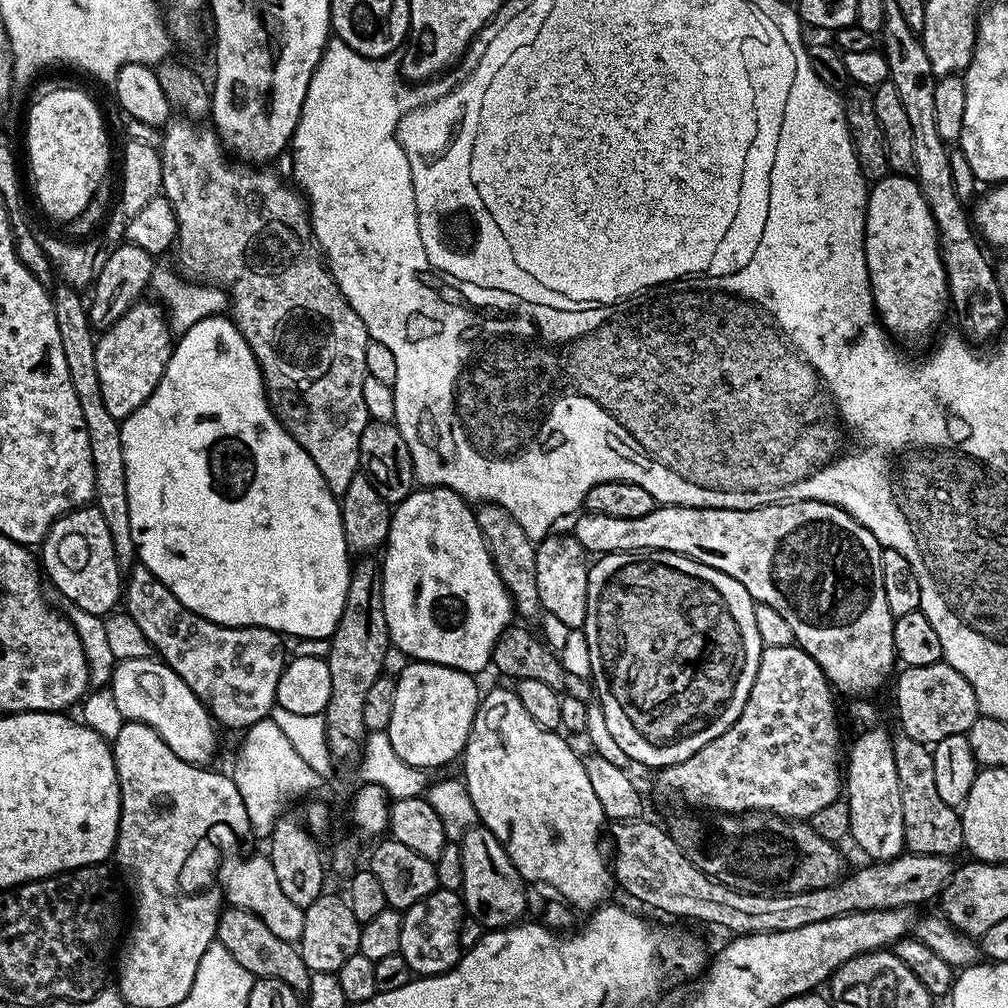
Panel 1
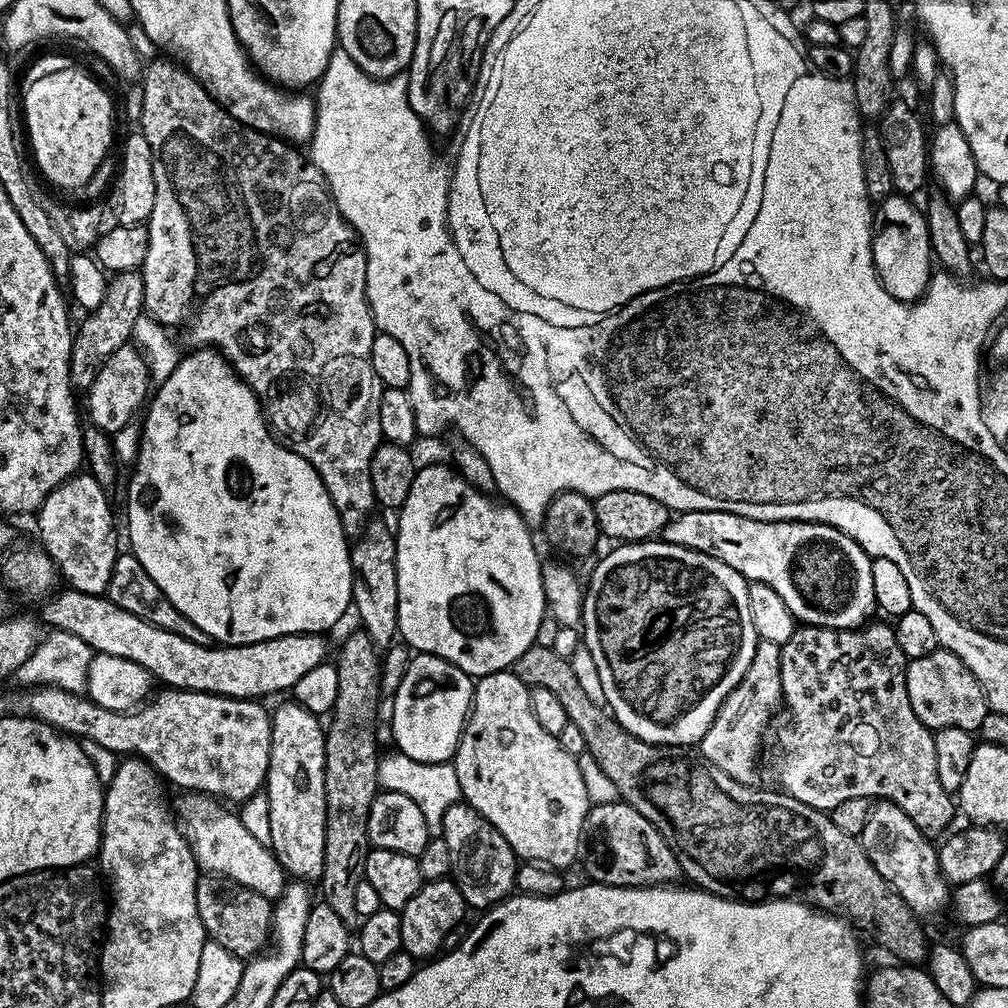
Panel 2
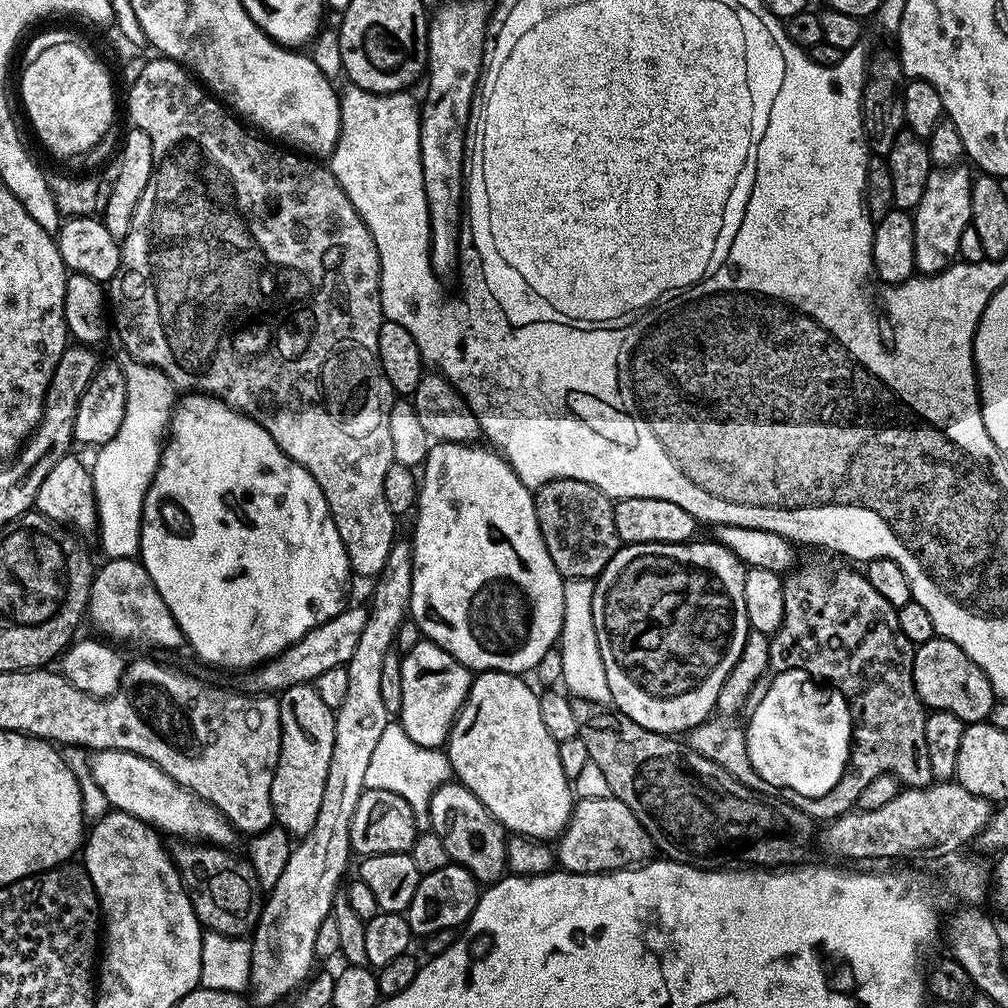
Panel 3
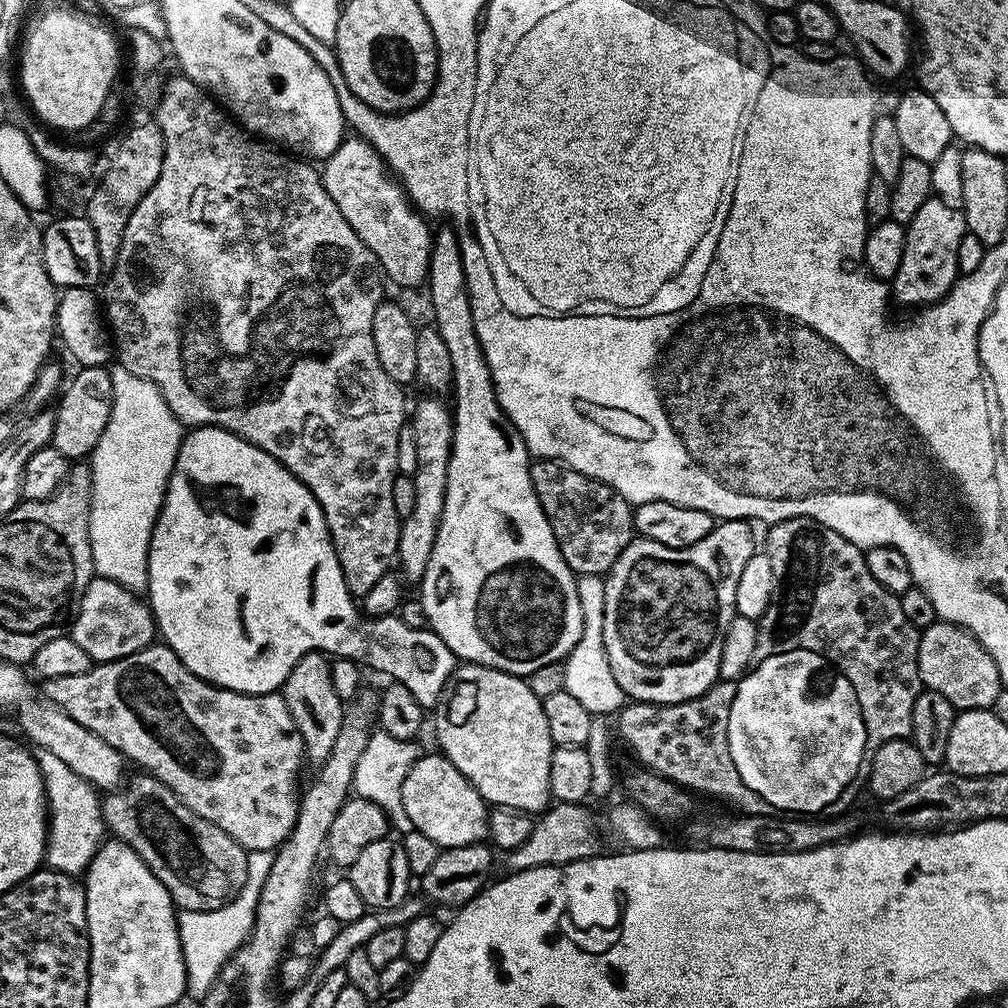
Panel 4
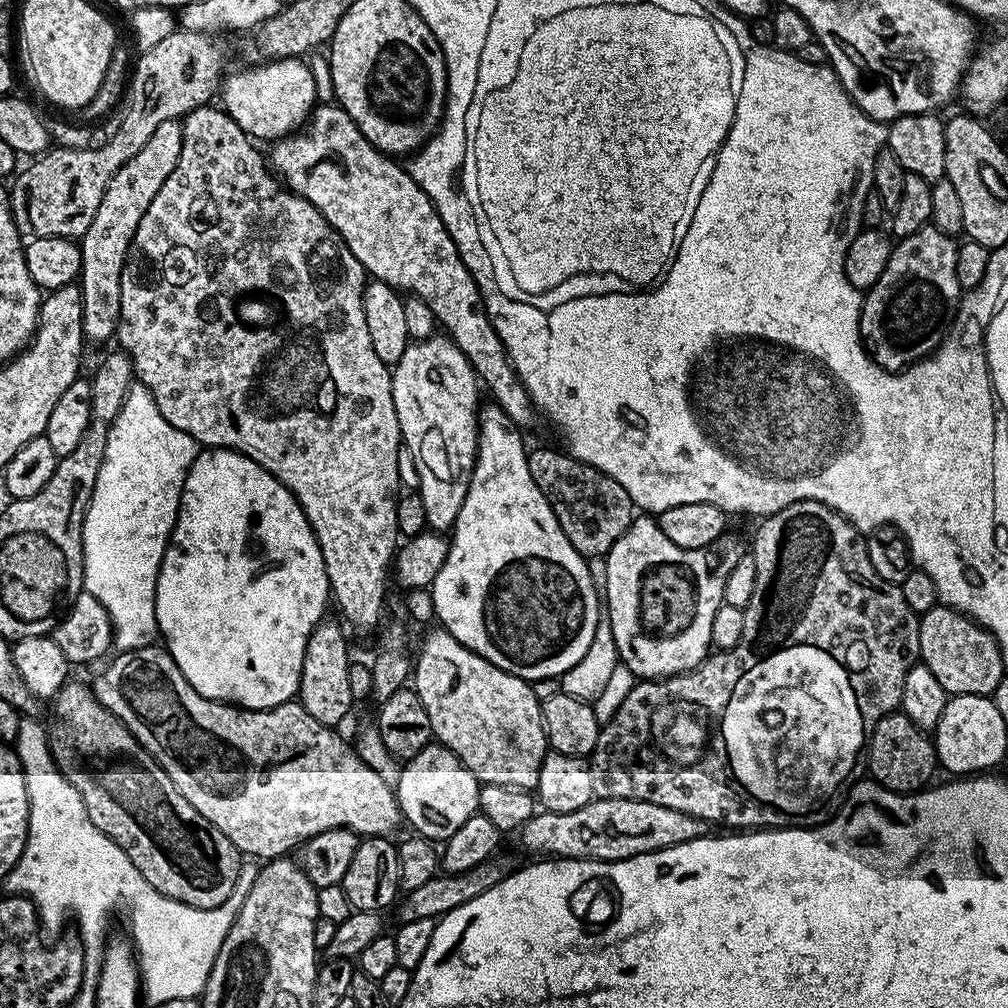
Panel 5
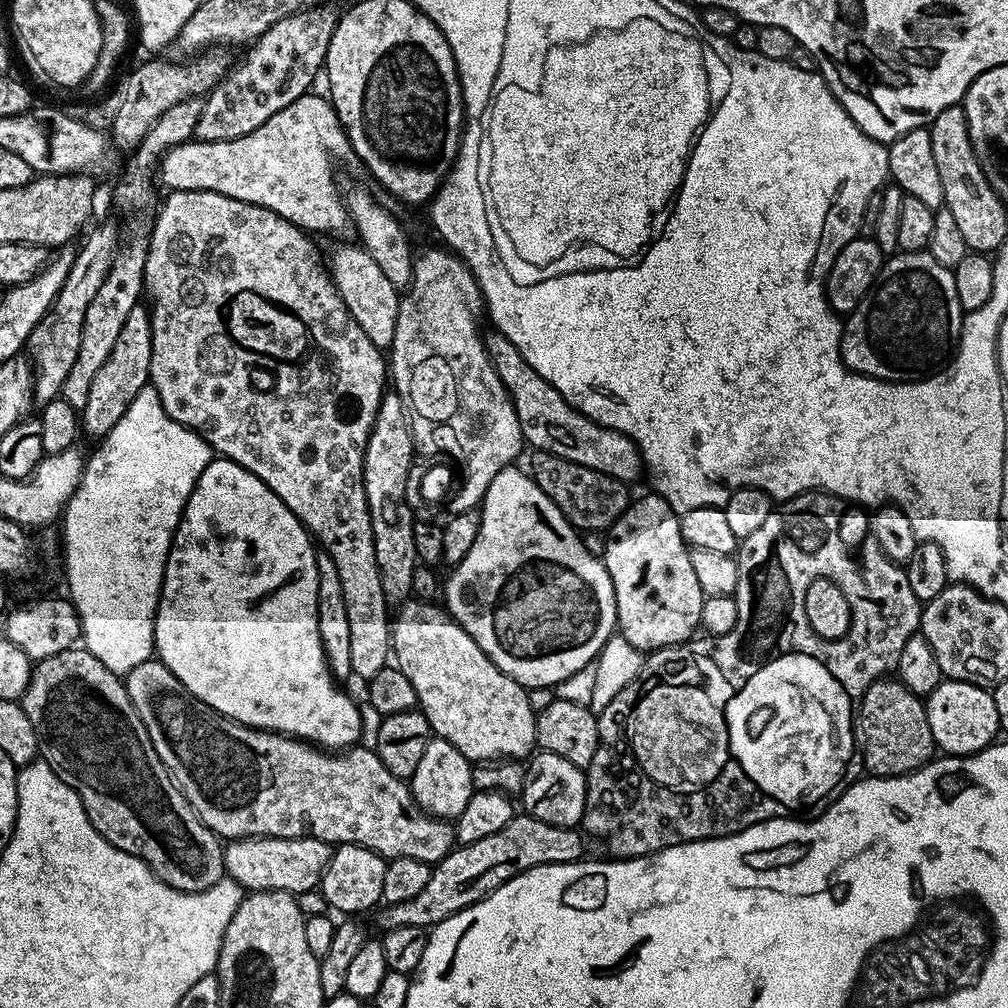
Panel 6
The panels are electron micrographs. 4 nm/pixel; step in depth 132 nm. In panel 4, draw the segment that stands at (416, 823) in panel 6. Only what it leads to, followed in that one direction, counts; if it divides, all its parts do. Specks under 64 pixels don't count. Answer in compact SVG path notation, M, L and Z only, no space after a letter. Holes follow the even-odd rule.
M153 642L148 647L130 654L126 658L118 658L105 664L96 662L85 672L45 679L42 684L42 696L51 704L64 708L66 714L70 714L70 718L74 718L74 722L78 722L78 726L86 726L86 730L98 734L98 738L102 738L102 742L110 742L110 746L114 746L114 750L121 752L125 761L132 763L133 760L140 767L137 769L161 780L187 808L194 810L194 814L206 818L206 822L214 822L214 826L218 826L218 830L226 830L226 834L230 834L230 838L234 838L234 842L241 844L248 852L272 852L279 849L280 845L292 833L292 827L296 825L296 815L300 809L296 779L300 776L300 767L306 764L306 757L302 734L298 730L298 726L294 724L294 718L290 718L290 710L286 706L283 695L268 692L264 696L251 696L245 692L235 692L229 688L220 688L216 684L209 684L200 676L195 676L167 644Z

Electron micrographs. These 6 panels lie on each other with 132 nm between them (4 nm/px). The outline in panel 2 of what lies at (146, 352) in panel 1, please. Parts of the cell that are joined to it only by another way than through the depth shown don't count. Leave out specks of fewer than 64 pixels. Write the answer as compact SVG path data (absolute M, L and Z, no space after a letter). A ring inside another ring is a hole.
M131 343L124 344L118 350L114 350L114 354L106 358L106 362L102 362L94 382L86 393L88 416L92 419L89 420L91 427L101 428L109 434L122 430L137 419L138 413L145 407L149 394L150 381L146 362L135 346Z

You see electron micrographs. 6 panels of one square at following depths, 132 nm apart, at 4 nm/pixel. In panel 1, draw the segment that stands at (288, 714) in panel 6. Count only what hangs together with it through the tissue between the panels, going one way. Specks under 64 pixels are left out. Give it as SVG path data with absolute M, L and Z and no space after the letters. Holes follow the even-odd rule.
M224 314L202 318L202 322L194 322L194 326L190 326L190 330L183 332L175 341L172 357L168 360L166 370L160 376L154 394L150 394L150 398L146 402L142 402L142 406L138 406L138 410L134 410L134 414L130 414L125 420L120 421L120 433L122 434L122 458L126 461L126 494L130 498L130 534L134 538L139 563L144 564L150 570L150 574L157 576L172 591L174 598L178 598L178 602L182 602L182 606L194 610L199 616L210 622L231 628L258 626L259 628L269 628L288 638L296 636L295 638L300 640L328 640L331 637L332 631L338 626L338 618L342 618L342 606L346 602L346 590L350 575L350 559L348 560L350 549L344 537L340 502L326 486L318 466L314 466L314 458L310 458L310 454L306 454L306 450L302 450L302 446L298 446L296 439L284 429L280 417L273 412L272 406L268 402L268 393L264 391L264 375L260 373L260 364L256 361L256 355L253 354L252 348L248 345L248 337L240 333L235 320ZM409 662L406 667L399 672L395 677L396 689L394 690L394 710L390 717L390 724L387 729L388 736L390 738L390 745L393 746L394 751L398 754L399 758L402 758L403 762L406 762L410 766L416 768L427 768L429 770L437 770L443 764L448 764L452 759L459 757L464 751L466 742L468 741L468 735L472 729L472 723L476 717L476 707L480 704L482 699L481 689L476 689L476 684L471 675L467 672L460 672L457 668L447 668L441 664L426 664L423 662Z

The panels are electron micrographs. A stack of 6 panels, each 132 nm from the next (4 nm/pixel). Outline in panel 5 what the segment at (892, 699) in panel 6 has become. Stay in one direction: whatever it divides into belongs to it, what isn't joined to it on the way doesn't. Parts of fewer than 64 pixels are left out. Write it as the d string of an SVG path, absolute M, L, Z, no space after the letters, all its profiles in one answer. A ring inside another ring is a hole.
M897 710L883 716L867 739L866 772L875 783L892 792L921 791L931 781L928 779L938 772L933 737L914 726L914 722L910 722L910 718L906 718L903 711Z

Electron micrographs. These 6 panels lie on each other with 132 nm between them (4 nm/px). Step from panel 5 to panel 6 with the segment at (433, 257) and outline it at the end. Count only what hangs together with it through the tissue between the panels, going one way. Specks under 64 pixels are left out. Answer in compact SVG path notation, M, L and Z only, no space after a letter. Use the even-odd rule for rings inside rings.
M305 94L290 102L290 106L282 106L274 118L266 118L258 130L250 130L242 138L234 138L226 142L206 142L195 138L187 140L171 148L160 159L158 180L165 184L165 189L173 192L186 190L206 190L226 194L230 198L238 198L242 202L250 202L254 206L262 206L266 210L274 210L282 218L286 218L294 226L304 229L309 234L316 232L340 232L349 227L348 211L344 209L341 189L336 189L336 176L332 173L332 155L349 155L348 136L340 126L340 119L332 107L331 99ZM495 330L489 332L484 336L484 345L498 378L502 378L502 386L506 386L510 394L514 414L518 414L523 443L533 444L531 447L537 452L558 454L558 458L566 458L566 462L578 462L578 466L590 466L590 470L598 470L623 484L635 485L635 480L646 472L637 444L618 430L595 424L586 414L570 406L566 398L562 398L562 394L554 390L530 362L526 362L526 358L522 358L518 346L514 346L510 338Z

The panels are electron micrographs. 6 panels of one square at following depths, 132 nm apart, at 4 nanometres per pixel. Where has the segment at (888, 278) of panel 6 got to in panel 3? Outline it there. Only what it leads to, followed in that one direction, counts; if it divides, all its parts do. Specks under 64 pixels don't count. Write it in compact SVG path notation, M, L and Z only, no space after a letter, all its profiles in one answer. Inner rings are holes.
M964 166L936 168L926 182L926 190L922 193L922 202L911 213L914 222L914 262L916 272L924 276L933 276L946 270L960 255L960 239L962 230L966 230L972 222L970 210L970 190L972 189L973 173L968 173Z

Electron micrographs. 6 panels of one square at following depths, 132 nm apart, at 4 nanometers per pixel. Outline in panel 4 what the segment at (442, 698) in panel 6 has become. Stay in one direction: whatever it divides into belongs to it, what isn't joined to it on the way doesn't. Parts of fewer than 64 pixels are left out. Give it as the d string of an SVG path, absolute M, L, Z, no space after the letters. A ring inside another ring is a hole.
M461 663L454 676L455 683L451 685L442 706L434 712L439 751L471 782L474 790L478 790L478 794L489 805L522 810L529 814L543 813L552 800L550 758L554 745L550 738L550 726L546 726L541 697L536 697L527 679L511 676L497 668L487 668L484 664Z

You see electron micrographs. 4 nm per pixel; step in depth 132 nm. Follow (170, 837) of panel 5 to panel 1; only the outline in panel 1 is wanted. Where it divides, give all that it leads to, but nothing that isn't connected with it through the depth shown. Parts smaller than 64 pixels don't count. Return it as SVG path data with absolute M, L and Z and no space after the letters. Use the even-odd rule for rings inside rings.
M231 906L225 909L225 912L221 911L216 917L216 940L226 946L226 950L230 950L232 957L242 962L246 970L252 972L253 977L278 978L278 982L286 982L286 986L290 986L295 992L307 993L312 972L306 962L302 962L299 947L293 941L278 938L266 927L266 922L250 914L250 910Z

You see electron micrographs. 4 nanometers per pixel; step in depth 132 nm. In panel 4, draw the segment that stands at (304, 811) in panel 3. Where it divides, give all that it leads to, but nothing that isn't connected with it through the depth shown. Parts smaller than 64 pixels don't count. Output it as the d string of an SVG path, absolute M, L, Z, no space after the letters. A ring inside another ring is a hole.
M319 650L307 652L302 658L298 658L282 689L290 718L294 718L294 724L302 734L305 757L311 763L313 760L316 766L323 764L334 746L334 738L338 738L338 730L342 730L345 701L340 700L334 690L334 678L330 678L331 669L329 657L325 653Z

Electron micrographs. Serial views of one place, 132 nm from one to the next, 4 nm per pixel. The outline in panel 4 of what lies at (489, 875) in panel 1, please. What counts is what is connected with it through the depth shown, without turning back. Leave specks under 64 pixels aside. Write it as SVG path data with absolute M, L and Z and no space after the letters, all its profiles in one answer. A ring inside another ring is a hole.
M443 754L435 755L421 755L404 777L401 800L407 817L415 831L426 834L442 850L481 843L488 834L489 805Z

